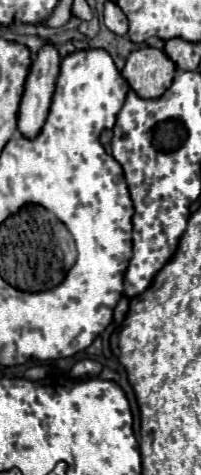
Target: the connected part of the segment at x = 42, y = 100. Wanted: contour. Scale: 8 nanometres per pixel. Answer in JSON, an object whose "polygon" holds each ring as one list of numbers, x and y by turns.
{"polygon":[[47,45,37,53,31,65,19,107,19,133,27,139,35,139,45,125,55,91,55,79,59,75,59,63,59,53]]}

